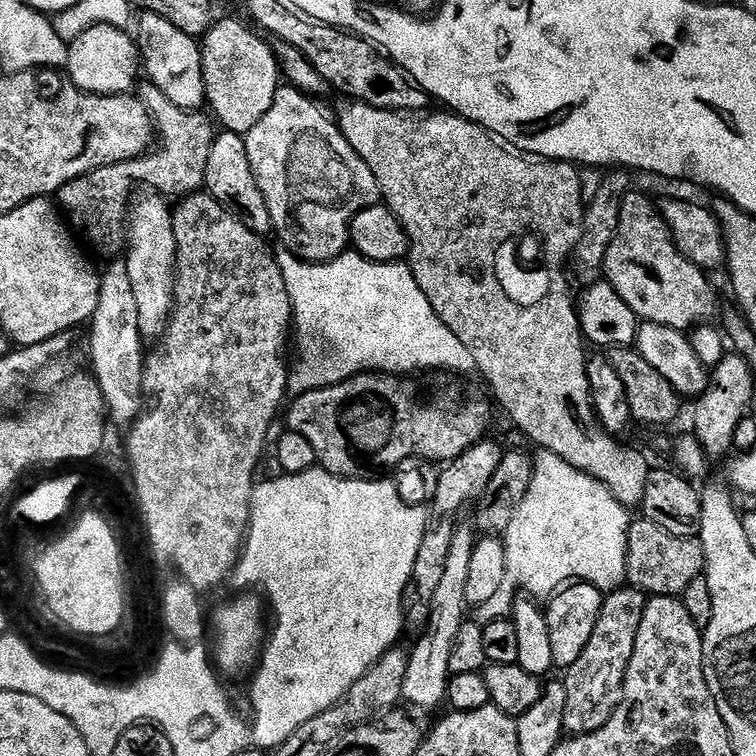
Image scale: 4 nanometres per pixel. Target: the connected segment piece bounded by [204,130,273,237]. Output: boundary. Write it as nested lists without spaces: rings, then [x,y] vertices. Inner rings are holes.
[[[224,130],[217,135],[215,142],[210,146],[210,159],[206,162],[204,188],[209,196],[226,206],[226,210],[234,213],[246,226],[250,226],[250,230],[263,237],[267,237],[273,231],[270,210],[254,178],[250,154],[246,154],[246,142],[241,133]]]

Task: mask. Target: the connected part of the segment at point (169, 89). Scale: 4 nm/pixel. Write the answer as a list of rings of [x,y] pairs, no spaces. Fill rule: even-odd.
[[[145,12],[139,17],[138,28],[140,24],[140,36],[138,35],[138,51],[142,57],[142,68],[146,73],[147,79],[174,106],[178,106],[187,112],[195,112],[205,107],[208,95],[206,94],[206,82],[202,74],[202,54],[201,45],[197,37],[182,34],[174,22],[166,22],[153,12]]]

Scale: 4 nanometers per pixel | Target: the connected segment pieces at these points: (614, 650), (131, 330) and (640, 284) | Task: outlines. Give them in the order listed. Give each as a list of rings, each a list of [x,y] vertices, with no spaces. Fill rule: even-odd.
[[[631,586],[616,589],[605,595],[604,605],[598,614],[598,626],[594,626],[594,634],[590,634],[590,642],[586,650],[574,666],[566,669],[566,678],[562,683],[566,690],[566,702],[564,703],[564,731],[569,737],[585,736],[610,722],[614,710],[620,704],[620,694],[624,691],[624,679],[630,666],[630,658],[634,654],[634,642],[638,638],[638,626],[642,626],[642,614],[646,610],[649,597],[640,589]]]
[[[122,260],[109,264],[112,265],[101,275],[98,308],[90,321],[90,356],[111,423],[113,420],[116,425],[128,428],[143,408],[146,346],[138,326],[138,305],[128,265]]]
[[[636,191],[628,193],[618,222],[618,234],[614,234],[614,242],[610,242],[610,250],[606,254],[603,275],[607,283],[612,284],[614,290],[618,290],[622,302],[626,302],[626,306],[630,306],[630,310],[634,310],[634,314],[641,321],[658,326],[670,326],[682,333],[711,325],[715,316],[717,319],[718,308],[716,312],[716,292],[708,281],[711,280],[709,273],[694,266],[694,262],[690,262],[680,253],[662,218],[657,201],[652,201],[650,197]]]

